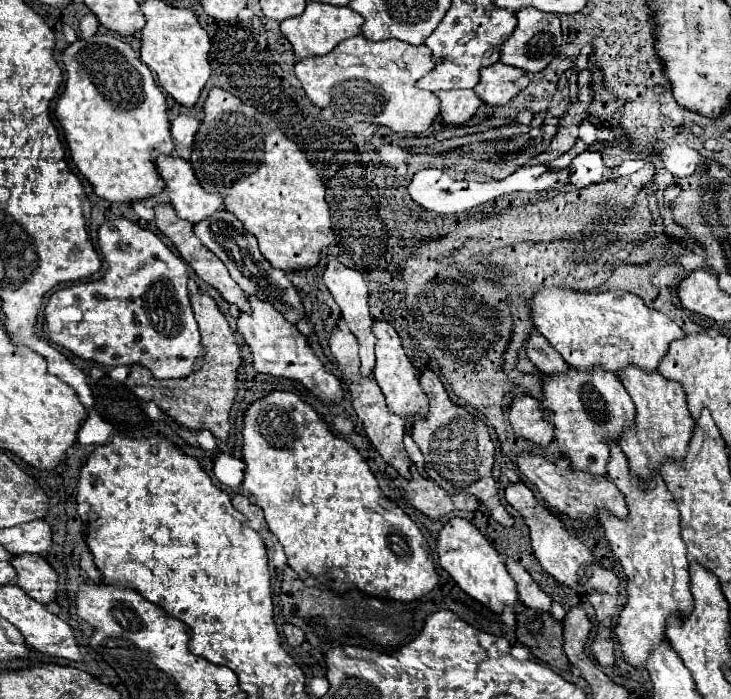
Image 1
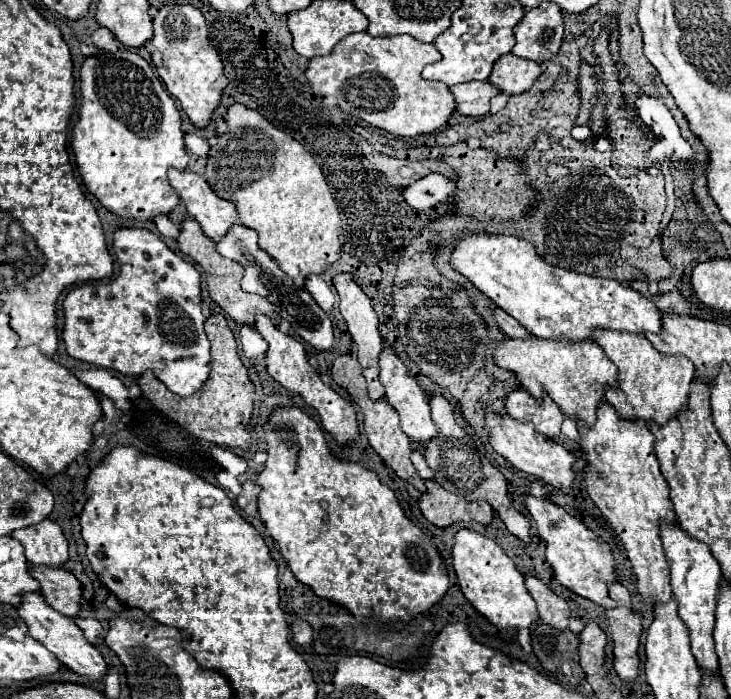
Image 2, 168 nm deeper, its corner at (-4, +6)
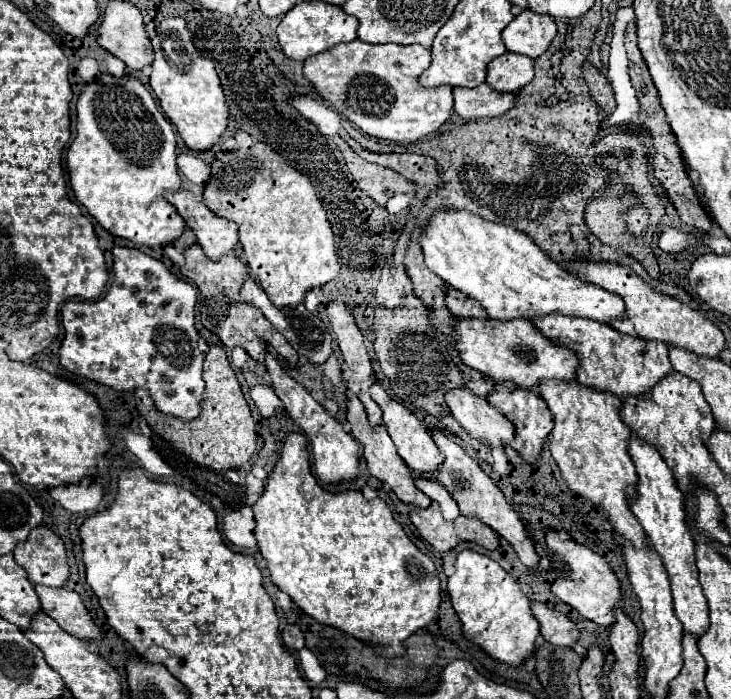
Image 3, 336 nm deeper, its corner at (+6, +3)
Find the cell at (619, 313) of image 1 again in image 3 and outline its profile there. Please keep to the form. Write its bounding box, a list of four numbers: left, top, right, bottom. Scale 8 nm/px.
[421,210,625,324]

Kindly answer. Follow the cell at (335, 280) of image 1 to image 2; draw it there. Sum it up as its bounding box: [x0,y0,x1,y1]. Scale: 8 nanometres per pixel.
[333,275,385,401]

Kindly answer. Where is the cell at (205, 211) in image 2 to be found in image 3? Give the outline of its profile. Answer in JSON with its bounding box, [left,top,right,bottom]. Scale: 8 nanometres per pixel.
[165,188,239,260]

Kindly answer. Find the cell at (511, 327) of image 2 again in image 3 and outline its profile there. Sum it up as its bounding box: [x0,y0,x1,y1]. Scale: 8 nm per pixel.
[447,288,487,320]

